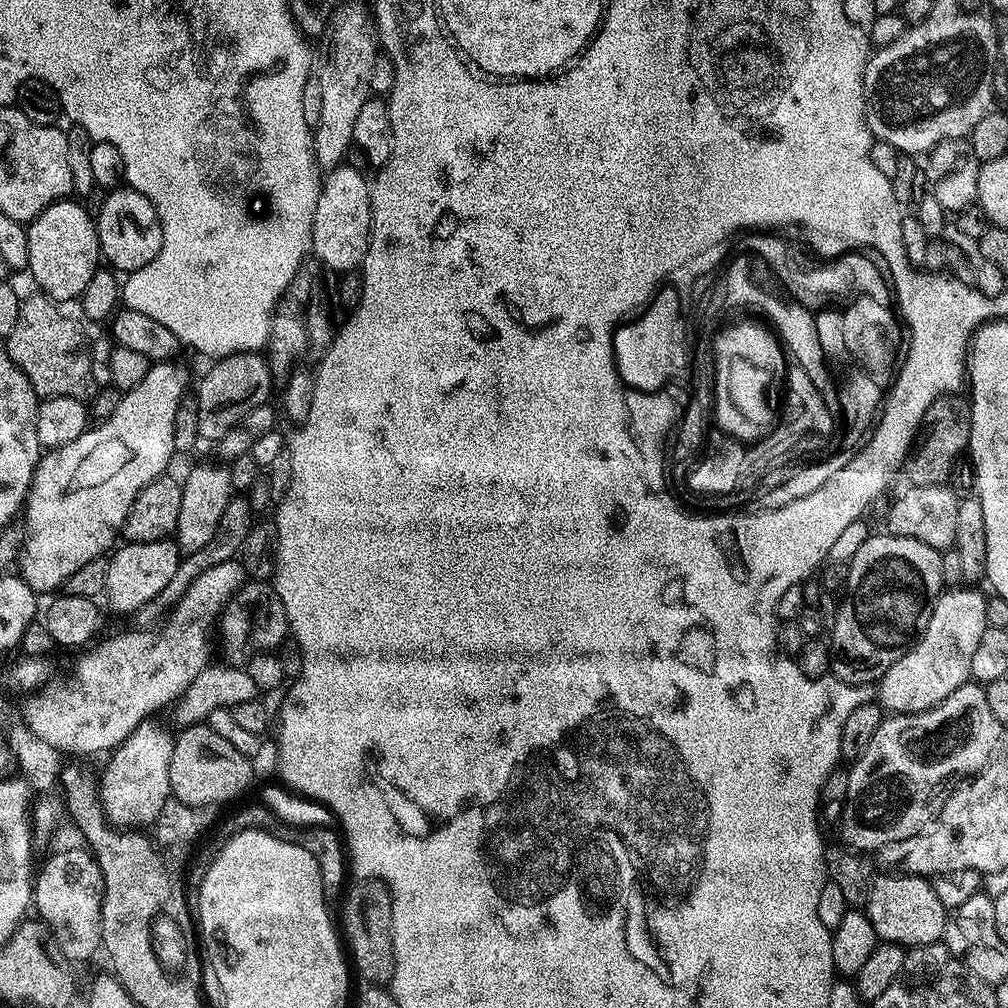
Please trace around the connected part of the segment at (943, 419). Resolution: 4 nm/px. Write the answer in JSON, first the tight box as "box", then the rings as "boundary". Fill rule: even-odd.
{"box":[902,394,972,486],"boundary":[[[949,394],[934,398],[924,415],[924,423],[913,443],[908,459],[902,465],[902,472],[908,475],[907,483],[912,486],[934,486],[948,484],[948,475],[960,455],[965,455],[968,439],[972,433],[972,409],[963,395]]]}

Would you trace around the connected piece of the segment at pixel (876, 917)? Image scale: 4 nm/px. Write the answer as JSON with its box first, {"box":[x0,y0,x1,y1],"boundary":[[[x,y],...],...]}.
{"box":[862,874,950,950],"boundary":[[[907,874],[873,875],[868,901],[862,908],[881,941],[898,944],[908,950],[943,941],[944,927],[950,915],[949,909],[942,906],[938,894],[934,894],[931,879]]]}

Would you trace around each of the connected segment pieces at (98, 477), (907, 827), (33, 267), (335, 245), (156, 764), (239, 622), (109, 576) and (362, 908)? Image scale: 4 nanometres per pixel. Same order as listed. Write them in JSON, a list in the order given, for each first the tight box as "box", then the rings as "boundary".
[{"box":[18,358,189,593],"boundary":[[[171,358],[153,363],[142,382],[119,397],[120,405],[97,428],[96,425],[89,427],[88,431],[74,438],[74,442],[41,455],[22,512],[28,537],[22,540],[22,551],[18,556],[19,575],[36,593],[55,593],[63,589],[66,578],[70,578],[74,570],[86,566],[86,562],[101,559],[117,543],[116,536],[118,540],[126,514],[130,514],[130,506],[134,506],[134,498],[138,498],[140,491],[154,482],[154,478],[169,471],[168,463],[176,452],[174,414],[178,414],[178,406],[189,391],[188,368],[176,362]]]},{"box":[838,682,1002,854],"boundary":[[[975,682],[962,685],[958,690],[954,690],[954,694],[950,694],[950,698],[946,698],[938,706],[926,709],[925,712],[889,715],[880,723],[878,730],[874,730],[863,754],[855,757],[853,764],[856,765],[847,769],[849,789],[846,790],[842,811],[838,817],[840,836],[844,839],[841,841],[861,854],[872,854],[876,849],[886,846],[886,842],[902,842],[923,831],[934,820],[932,795],[943,784],[951,785],[961,778],[971,778],[983,770],[1000,747],[1001,735],[1002,725],[990,710],[983,687]]]},{"box":[27,199,101,302],"boundary":[[[75,199],[55,200],[27,225],[28,266],[41,293],[53,302],[79,301],[96,270],[101,265],[100,239],[93,213]]]},{"box":[310,162,372,274],"boundary":[[[345,162],[338,168],[327,169],[326,175],[323,177],[322,183],[316,194],[316,205],[314,206],[314,214],[312,215],[312,222],[310,225],[310,248],[311,251],[316,251],[316,256],[335,274],[343,274],[348,272],[355,272],[363,265],[364,256],[368,253],[368,239],[372,233],[372,189],[370,187],[369,177],[364,177],[362,173],[356,168],[351,168],[351,163]]]},{"box":[99,718,176,826],"boundary":[[[147,718],[126,737],[107,757],[104,773],[99,773],[100,800],[108,819],[117,826],[155,825],[158,810],[166,806],[172,796],[170,786],[170,758],[176,741],[156,718]]]},{"box":[218,582,290,666],"boundary":[[[248,582],[233,596],[218,621],[218,634],[224,638],[224,656],[227,663],[237,666],[247,665],[256,652],[276,650],[290,636],[286,606],[278,598],[275,587],[268,582]]]},{"box":[104,538,182,612],"boundary":[[[172,538],[141,544],[125,543],[123,547],[117,547],[108,560],[104,592],[106,597],[108,596],[109,602],[118,611],[136,612],[139,608],[141,611],[162,591],[166,582],[170,582],[170,578],[174,578],[182,559],[182,553],[177,548],[175,539]]]},{"box":[342,878,394,985],"boundary":[[[363,878],[355,881],[356,885],[349,887],[343,893],[344,928],[342,924],[342,940],[346,945],[347,955],[354,965],[354,972],[366,980],[369,985],[387,985],[394,974],[394,942],[392,941],[392,891],[381,880],[366,880]]]}]

